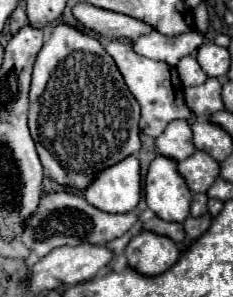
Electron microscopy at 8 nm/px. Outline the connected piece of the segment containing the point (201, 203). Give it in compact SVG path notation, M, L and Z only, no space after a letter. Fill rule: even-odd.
M193 194L193 204L191 204L191 216L199 218L207 212L207 194Z

